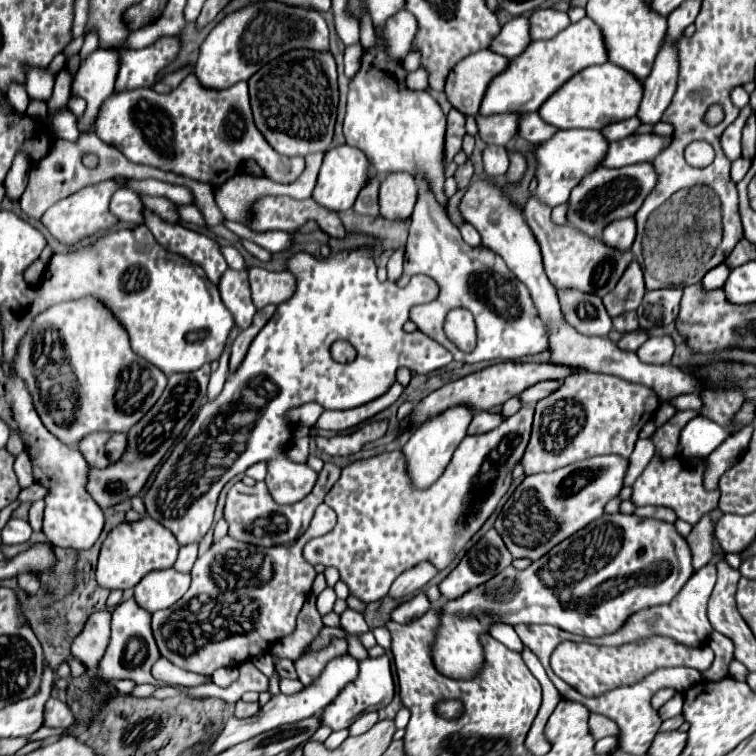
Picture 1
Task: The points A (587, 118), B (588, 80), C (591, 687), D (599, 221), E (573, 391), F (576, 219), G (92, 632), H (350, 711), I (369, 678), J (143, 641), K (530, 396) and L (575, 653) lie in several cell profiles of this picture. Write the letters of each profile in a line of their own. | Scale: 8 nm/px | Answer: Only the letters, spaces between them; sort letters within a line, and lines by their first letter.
A B
C L
D F
E
G
H I
J
K

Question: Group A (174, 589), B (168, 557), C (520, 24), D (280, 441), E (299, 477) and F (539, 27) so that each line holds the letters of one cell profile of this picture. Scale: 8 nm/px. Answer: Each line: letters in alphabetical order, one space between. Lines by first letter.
A
B
C
D E
F

